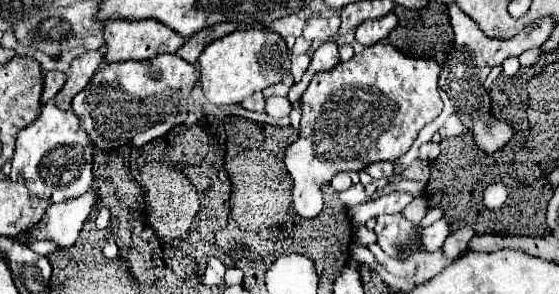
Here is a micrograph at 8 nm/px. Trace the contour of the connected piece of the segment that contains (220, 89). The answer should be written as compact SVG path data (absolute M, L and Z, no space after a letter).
M238 30L206 46L198 58L198 68L200 86L212 104L240 104L254 92L278 84L290 72L290 52L284 38L272 30Z

